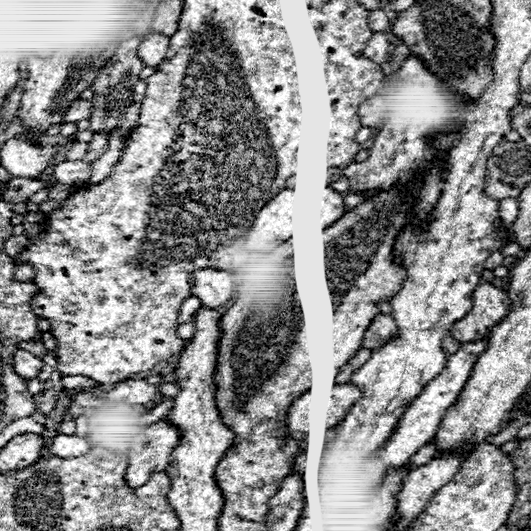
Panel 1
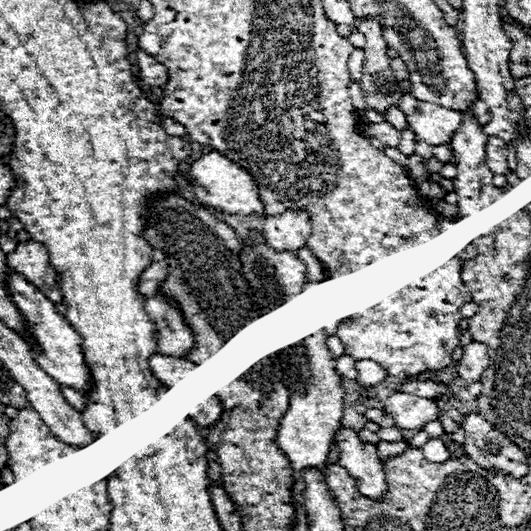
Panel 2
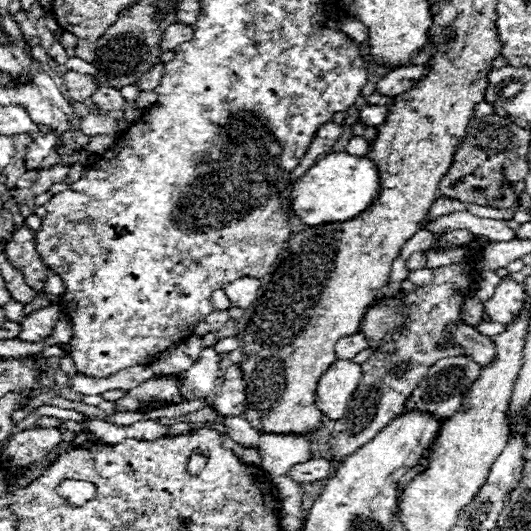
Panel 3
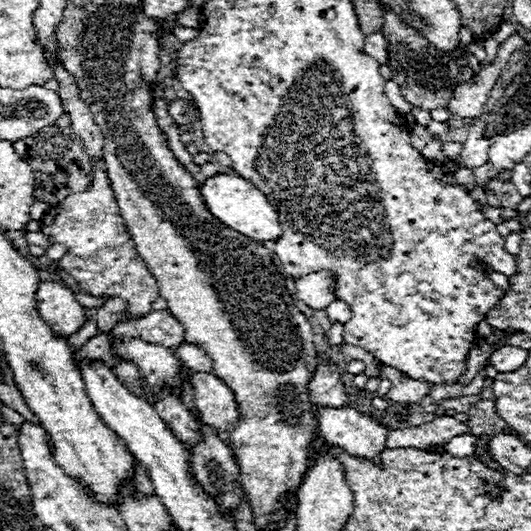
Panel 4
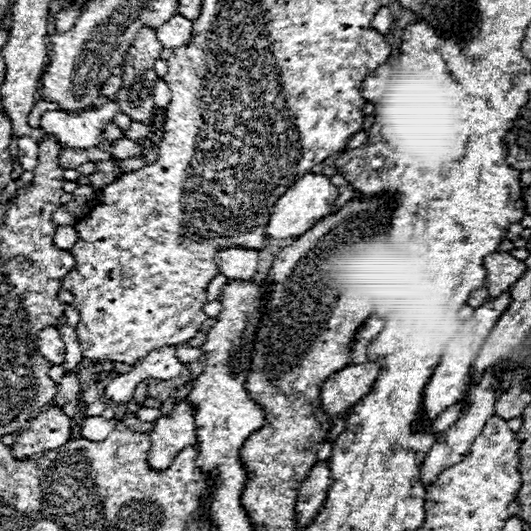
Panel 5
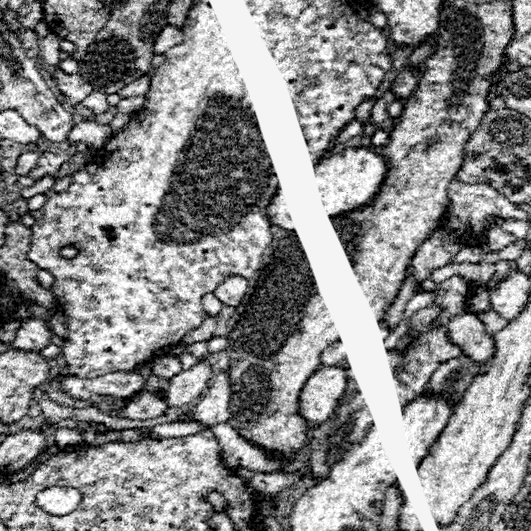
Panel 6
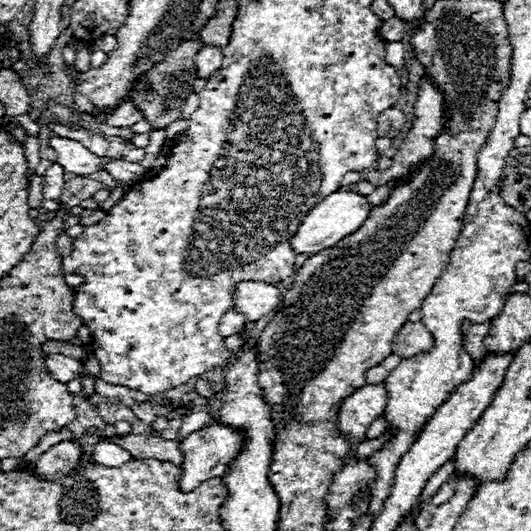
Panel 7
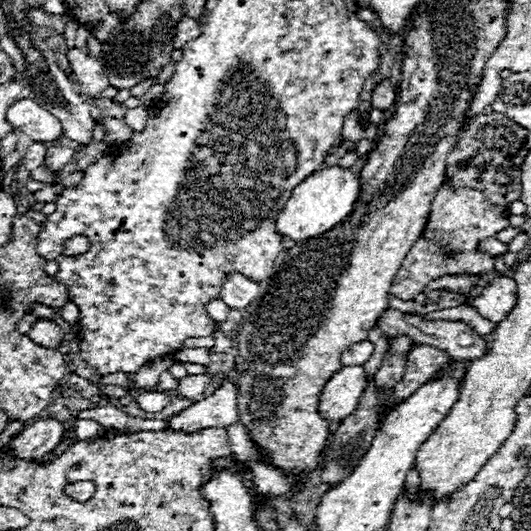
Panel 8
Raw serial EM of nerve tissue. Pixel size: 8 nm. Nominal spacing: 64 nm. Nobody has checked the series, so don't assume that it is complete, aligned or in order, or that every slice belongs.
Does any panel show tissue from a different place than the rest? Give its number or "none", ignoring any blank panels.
none

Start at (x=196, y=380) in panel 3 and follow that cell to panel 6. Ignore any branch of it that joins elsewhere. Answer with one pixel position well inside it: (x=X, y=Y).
(x=186, y=388)

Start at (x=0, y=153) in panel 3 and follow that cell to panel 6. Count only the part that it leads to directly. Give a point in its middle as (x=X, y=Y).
(x=23, y=90)

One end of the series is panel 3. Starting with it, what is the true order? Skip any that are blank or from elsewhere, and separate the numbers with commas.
3, 6, 8, 4, 7, 1, 5, 2

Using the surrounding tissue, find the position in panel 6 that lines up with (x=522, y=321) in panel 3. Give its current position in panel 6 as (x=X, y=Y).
(x=530, y=317)

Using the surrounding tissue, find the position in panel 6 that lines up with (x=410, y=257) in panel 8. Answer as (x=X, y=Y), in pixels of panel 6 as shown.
(x=426, y=243)

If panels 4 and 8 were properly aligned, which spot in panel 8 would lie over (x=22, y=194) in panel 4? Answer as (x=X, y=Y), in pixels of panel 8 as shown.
(x=530, y=187)

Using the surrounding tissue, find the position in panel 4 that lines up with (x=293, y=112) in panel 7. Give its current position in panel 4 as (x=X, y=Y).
(x=287, y=98)

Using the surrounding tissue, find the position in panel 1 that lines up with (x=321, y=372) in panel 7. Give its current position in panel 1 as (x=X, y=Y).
(x=271, y=373)

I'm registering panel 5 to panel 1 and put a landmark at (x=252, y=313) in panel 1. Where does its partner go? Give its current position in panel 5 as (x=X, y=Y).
(x=283, y=293)

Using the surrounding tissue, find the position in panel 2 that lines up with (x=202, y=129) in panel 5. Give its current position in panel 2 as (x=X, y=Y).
(x=320, y=102)

